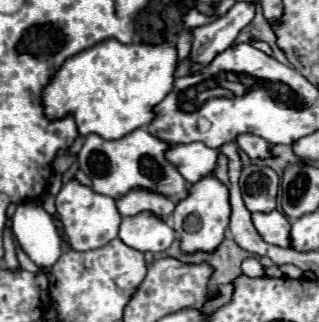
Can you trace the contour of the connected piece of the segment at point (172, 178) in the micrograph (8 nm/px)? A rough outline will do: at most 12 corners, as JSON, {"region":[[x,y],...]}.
{"region":[[147,129],[87,135],[79,169],[95,193],[145,189],[181,201],[189,183]]}

